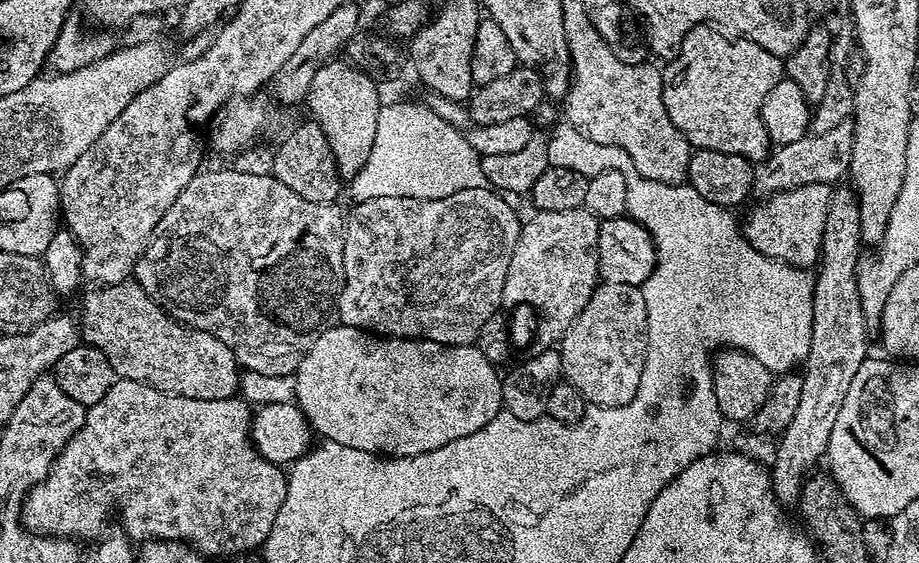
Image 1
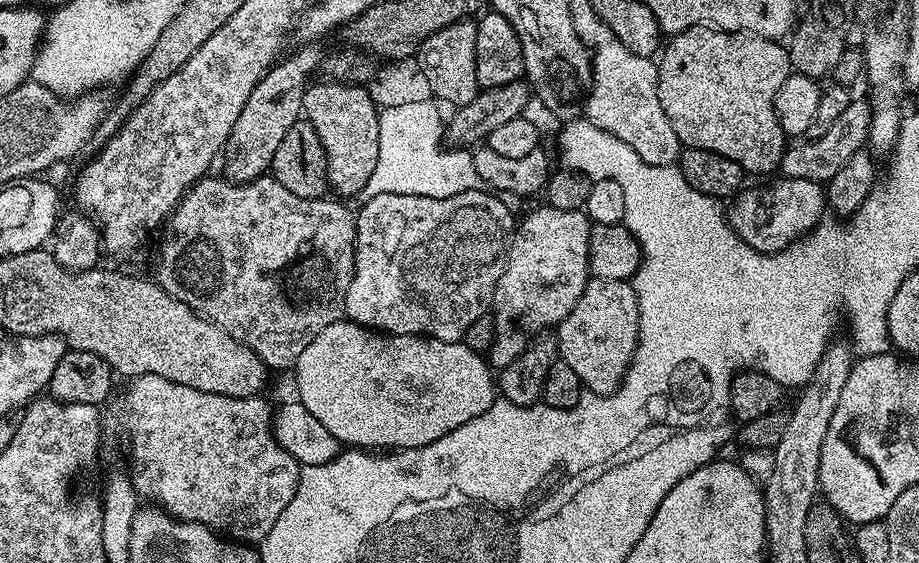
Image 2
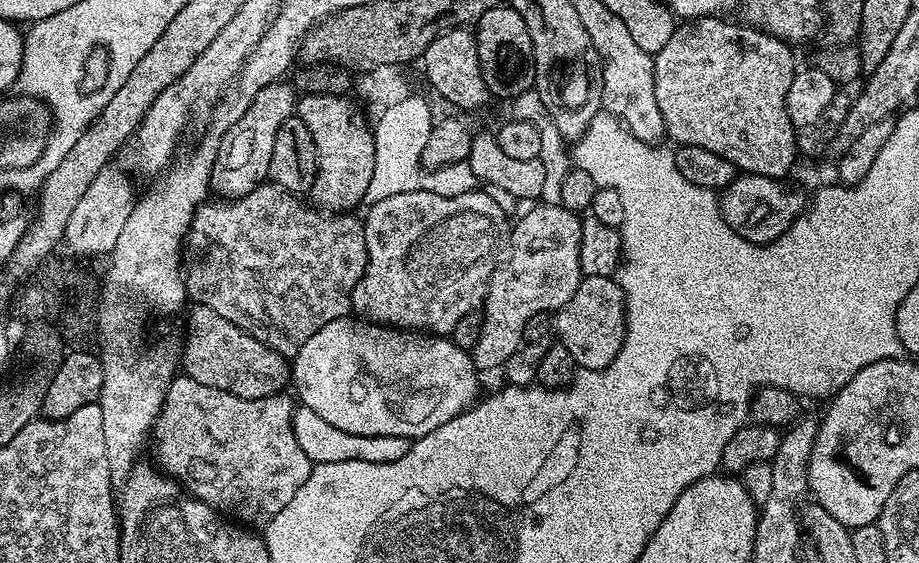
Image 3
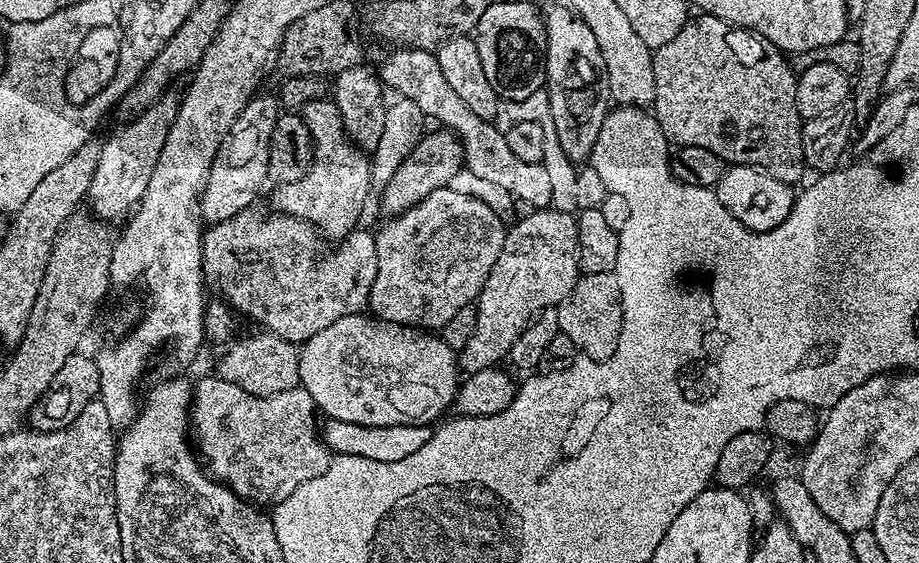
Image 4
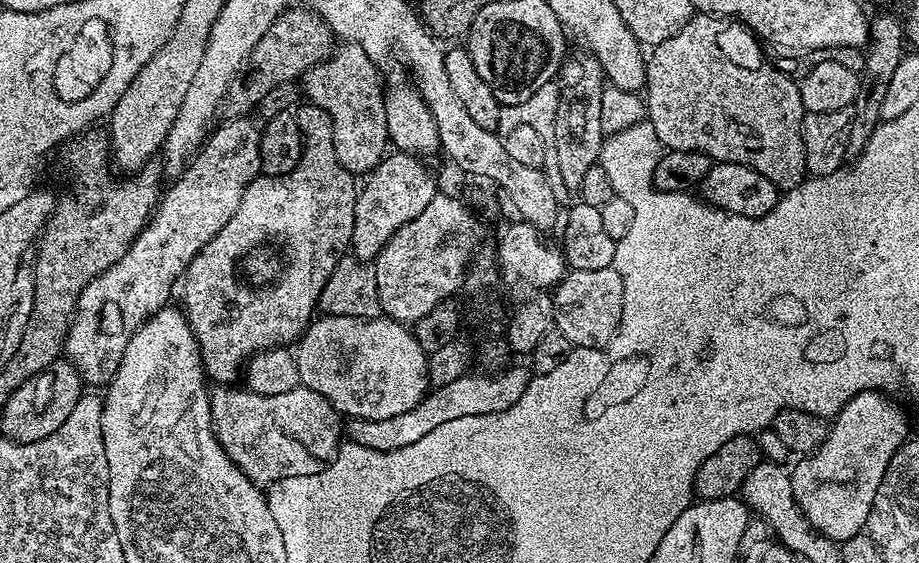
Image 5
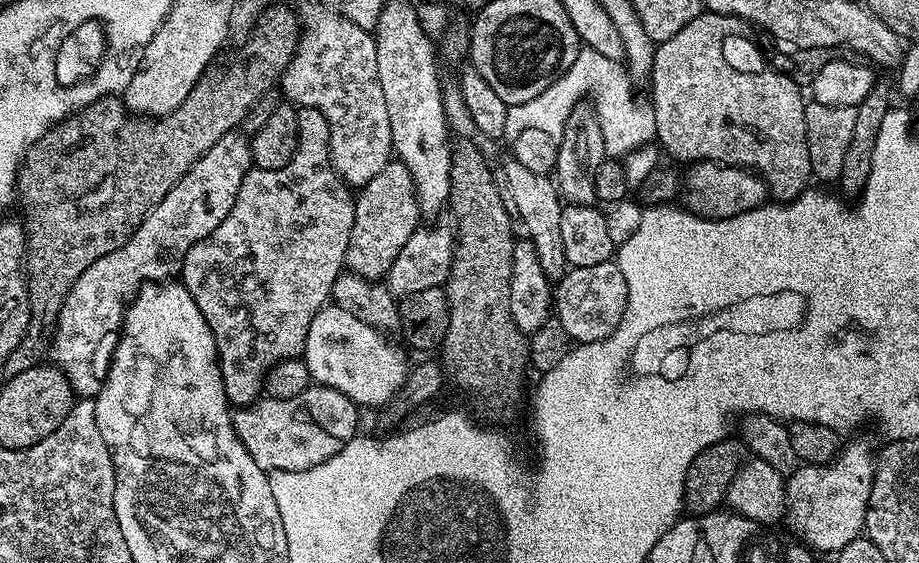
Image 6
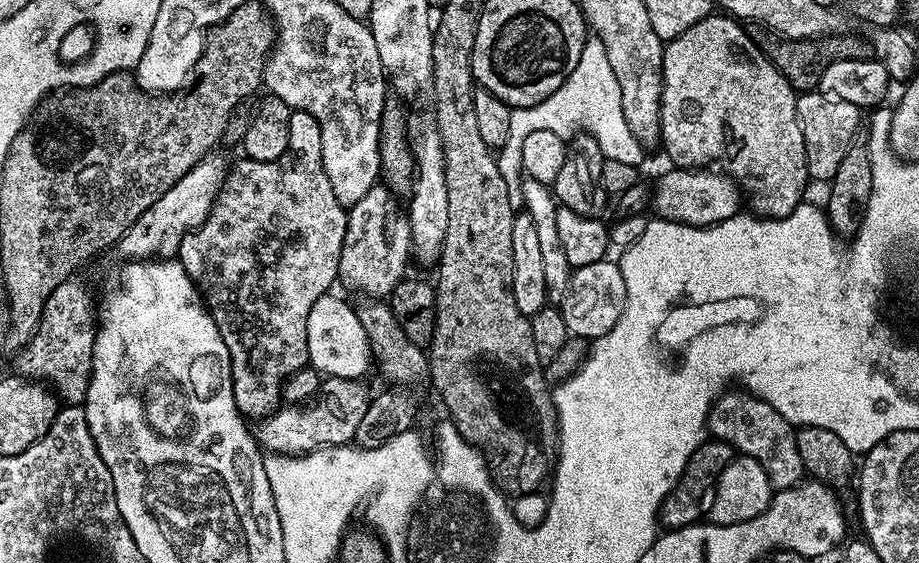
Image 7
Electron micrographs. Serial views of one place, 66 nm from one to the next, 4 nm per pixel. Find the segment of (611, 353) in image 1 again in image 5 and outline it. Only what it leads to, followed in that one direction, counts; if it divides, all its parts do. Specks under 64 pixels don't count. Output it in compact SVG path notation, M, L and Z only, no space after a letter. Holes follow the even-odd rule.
M615 267L602 270L569 271L551 293L554 306L554 328L573 346L603 348L616 336L624 305L624 283Z

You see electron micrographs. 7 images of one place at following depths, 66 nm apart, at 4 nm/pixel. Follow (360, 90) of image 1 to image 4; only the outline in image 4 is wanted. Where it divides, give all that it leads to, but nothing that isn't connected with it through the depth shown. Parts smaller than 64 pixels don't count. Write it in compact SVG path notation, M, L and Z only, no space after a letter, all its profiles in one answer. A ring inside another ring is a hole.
M332 98L306 102L302 115L312 135L312 164L308 167L307 174L298 182L279 185L275 189L276 193L273 194L272 200L280 207L277 209L281 213L307 220L325 241L339 242L349 233L355 232L361 223L360 214L364 210L364 203L368 200L368 188L373 187L370 160L349 140L348 130L343 126L343 116Z

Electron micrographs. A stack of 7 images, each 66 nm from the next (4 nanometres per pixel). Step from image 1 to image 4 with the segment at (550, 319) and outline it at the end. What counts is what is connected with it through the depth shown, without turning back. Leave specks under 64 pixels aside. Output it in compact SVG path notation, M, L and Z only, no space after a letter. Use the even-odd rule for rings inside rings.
M555 208L535 209L528 216L520 219L513 227L505 231L502 250L491 267L480 294L476 299L475 326L470 338L466 340L457 353L457 369L472 375L486 368L499 365L513 348L514 342L521 336L524 328L543 310L554 308L569 296L570 290L577 284L580 271L577 258L577 224L575 215Z

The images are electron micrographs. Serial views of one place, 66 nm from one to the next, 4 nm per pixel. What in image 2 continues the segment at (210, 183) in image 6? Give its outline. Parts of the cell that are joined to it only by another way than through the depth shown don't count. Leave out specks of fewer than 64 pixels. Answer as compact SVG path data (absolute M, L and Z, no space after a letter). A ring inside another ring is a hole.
M316 42L301 43L297 52L285 55L273 64L258 86L254 86L242 114L238 114L238 122L234 122L228 143L222 149L223 175L227 179L237 184L249 184L271 169L274 150L278 150L286 130L290 130L290 126L301 119L304 95L310 81L317 75L320 61L326 55L325 49L319 46Z

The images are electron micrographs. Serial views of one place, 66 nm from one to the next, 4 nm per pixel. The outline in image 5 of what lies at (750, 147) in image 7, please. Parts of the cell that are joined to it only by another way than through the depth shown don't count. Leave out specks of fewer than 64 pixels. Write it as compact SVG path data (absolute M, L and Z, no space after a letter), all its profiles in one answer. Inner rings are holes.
M707 14L693 15L692 20L686 22L686 26L678 30L678 34L674 34L674 38L666 38L666 42L655 45L647 57L648 73L644 79L646 93L648 92L646 118L654 126L654 134L658 134L661 145L665 149L673 152L701 152L709 156L713 162L722 164L744 164L747 168L753 168L762 173L776 189L787 190L798 186L806 179L806 154L800 133L806 113L802 106L799 83L795 79L792 81L786 73L779 72L774 65L768 64L760 47L762 47L761 41L738 20Z

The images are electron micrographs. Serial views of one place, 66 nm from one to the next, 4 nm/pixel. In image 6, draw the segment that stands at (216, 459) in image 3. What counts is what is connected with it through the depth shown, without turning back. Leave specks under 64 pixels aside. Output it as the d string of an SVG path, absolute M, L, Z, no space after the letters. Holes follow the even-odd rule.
M313 383L294 398L261 398L254 404L237 407L231 415L232 428L236 431L237 438L260 468L268 472L305 472L338 454L346 441L357 435L356 412L357 405L346 398L346 394Z

